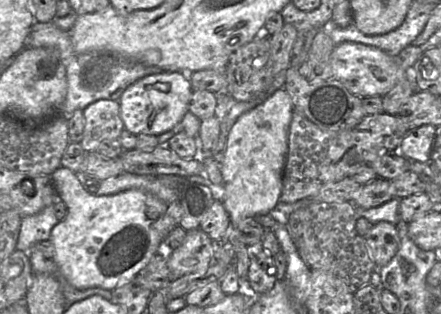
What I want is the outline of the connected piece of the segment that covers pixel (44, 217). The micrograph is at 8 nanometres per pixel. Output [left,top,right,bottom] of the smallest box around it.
[16,205,59,253]

